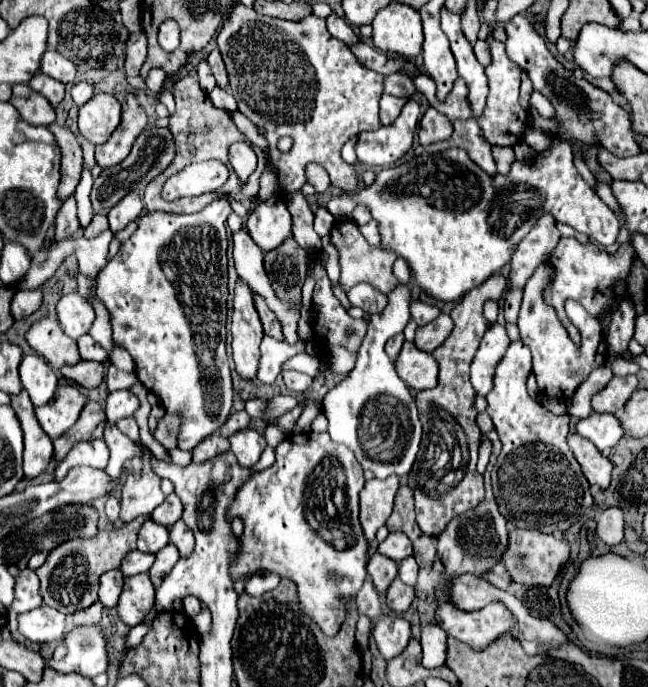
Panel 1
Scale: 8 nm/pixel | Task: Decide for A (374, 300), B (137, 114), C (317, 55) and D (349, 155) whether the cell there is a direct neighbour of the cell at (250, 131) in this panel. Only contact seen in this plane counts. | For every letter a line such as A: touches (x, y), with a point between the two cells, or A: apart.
A: apart
B: apart
C: touches (268, 151)
D: apart

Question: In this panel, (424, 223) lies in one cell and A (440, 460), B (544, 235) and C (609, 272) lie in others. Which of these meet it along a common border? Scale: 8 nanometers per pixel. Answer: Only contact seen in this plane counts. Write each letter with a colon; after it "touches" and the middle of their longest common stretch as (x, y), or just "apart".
A: touches (476, 287)
B: touches (530, 231)
C: touches (596, 244)

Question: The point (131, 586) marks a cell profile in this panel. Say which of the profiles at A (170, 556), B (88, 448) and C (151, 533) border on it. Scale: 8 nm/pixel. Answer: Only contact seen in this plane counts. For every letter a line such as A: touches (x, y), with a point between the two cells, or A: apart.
A: touches (151, 581)
B: apart
C: apart

